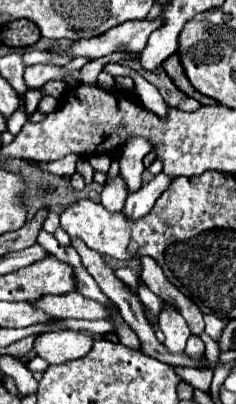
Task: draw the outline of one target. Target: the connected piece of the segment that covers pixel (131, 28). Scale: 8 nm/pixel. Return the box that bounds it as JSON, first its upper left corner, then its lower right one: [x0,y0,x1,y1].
[48,18,162,58]

